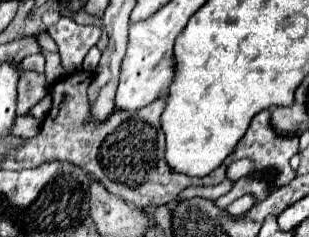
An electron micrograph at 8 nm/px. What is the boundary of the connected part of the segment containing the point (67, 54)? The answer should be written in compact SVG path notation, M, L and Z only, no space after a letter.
M61 18L57 24L47 28L47 34L57 42L61 64L67 72L81 70L81 62L89 48L99 42L97 26L81 26L71 18Z

